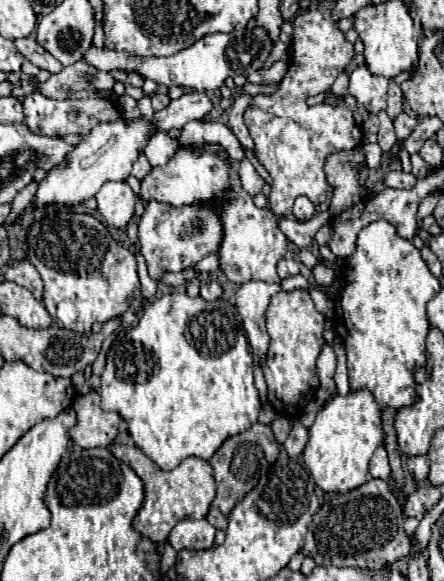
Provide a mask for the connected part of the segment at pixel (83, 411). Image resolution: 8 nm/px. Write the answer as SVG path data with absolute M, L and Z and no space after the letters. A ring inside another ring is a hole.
M95 391L79 397L73 403L73 409L77 413L77 423L75 427L69 429L69 437L75 445L83 449L107 447L117 437L119 413L107 413L101 409L99 403L101 397Z

